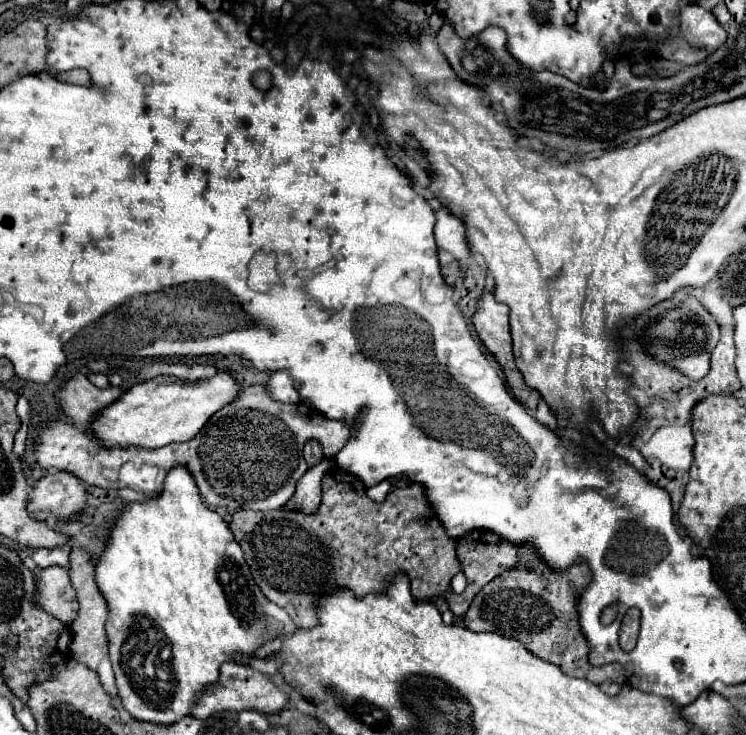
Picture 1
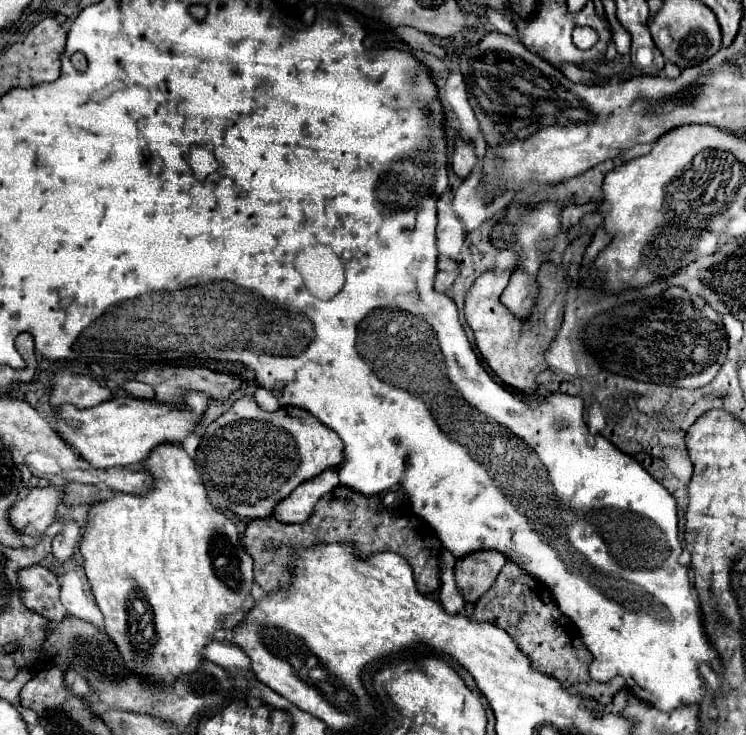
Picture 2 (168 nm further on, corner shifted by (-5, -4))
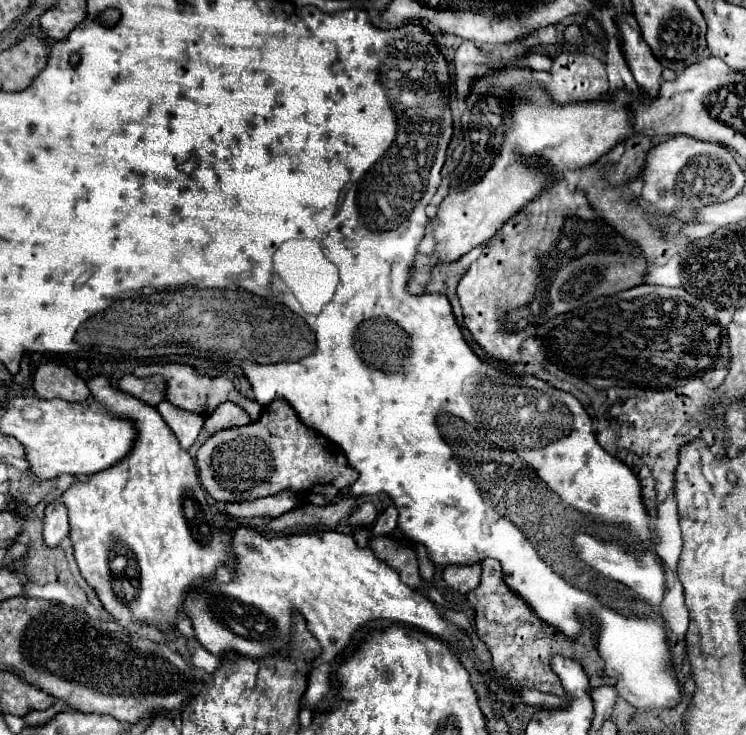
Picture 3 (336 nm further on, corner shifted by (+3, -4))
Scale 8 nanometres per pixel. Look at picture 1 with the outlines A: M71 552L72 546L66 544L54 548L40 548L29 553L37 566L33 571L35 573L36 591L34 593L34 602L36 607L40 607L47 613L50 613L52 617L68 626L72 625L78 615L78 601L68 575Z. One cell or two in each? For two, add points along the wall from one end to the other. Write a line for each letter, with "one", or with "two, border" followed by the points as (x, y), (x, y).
A: two, border (37, 567), (55, 564), (67, 568)

